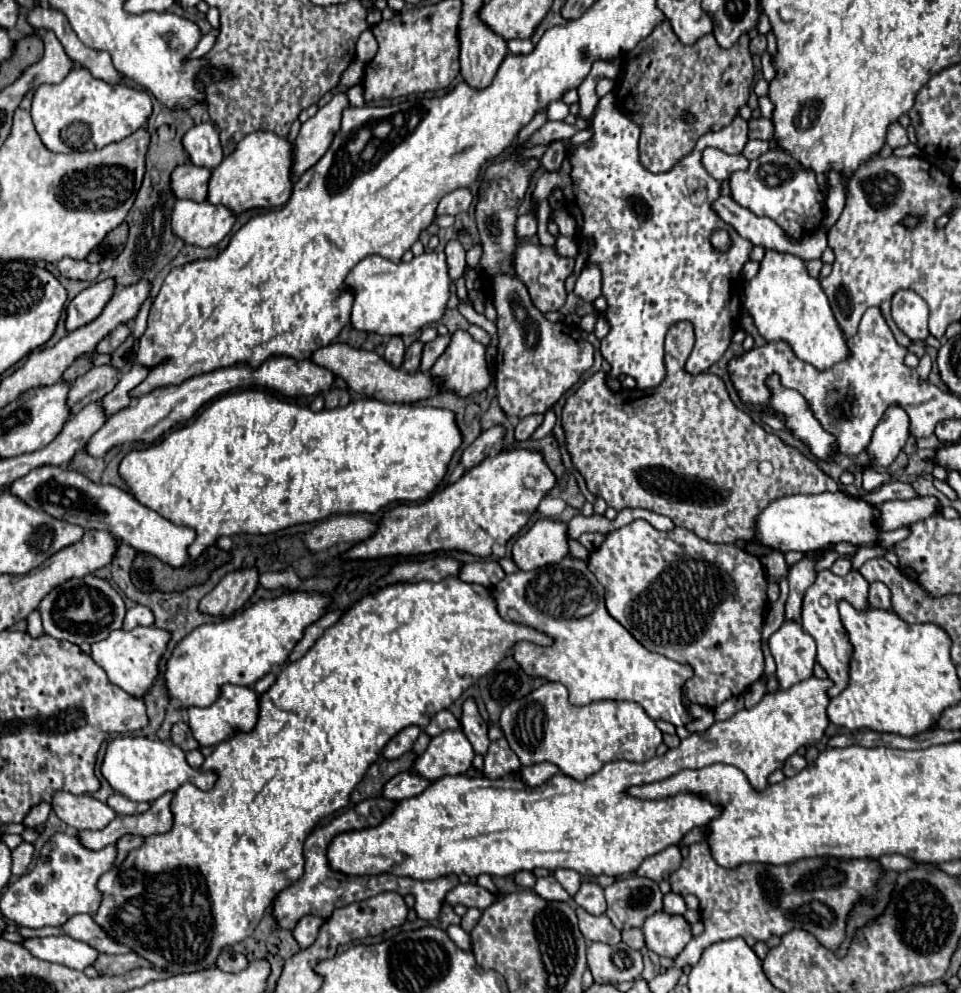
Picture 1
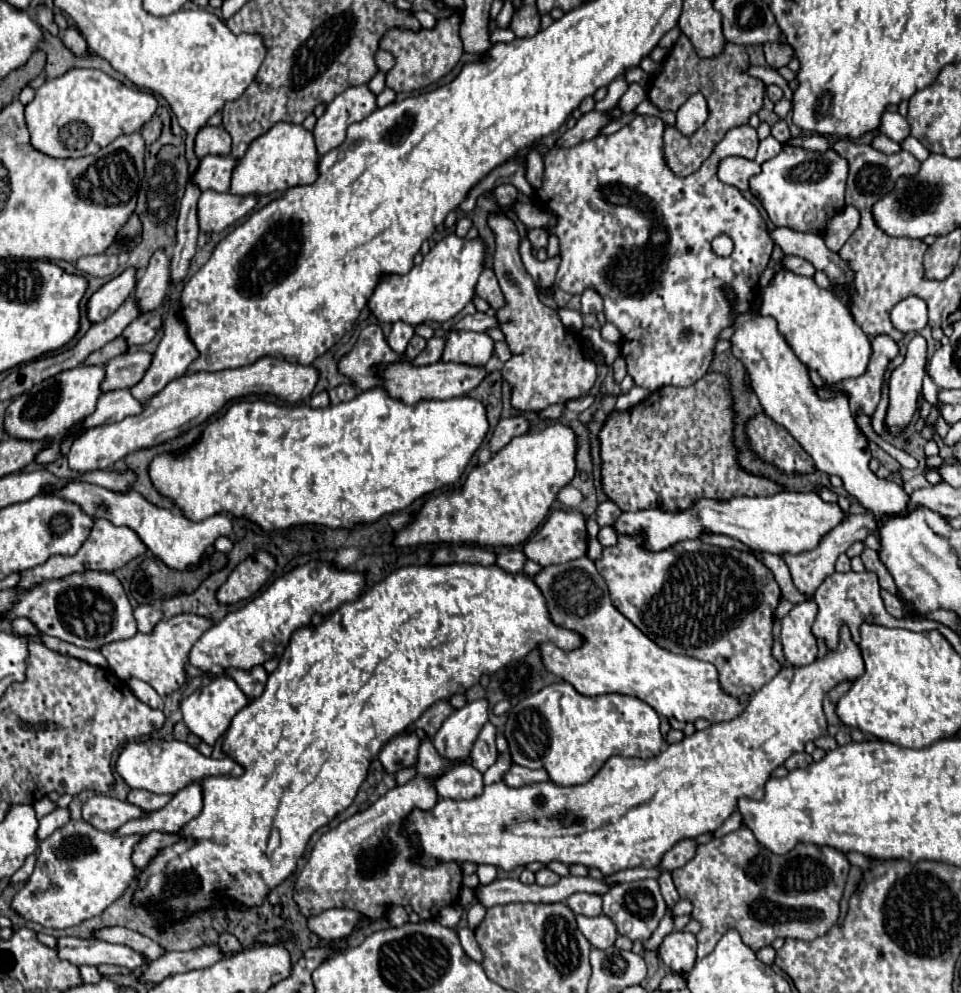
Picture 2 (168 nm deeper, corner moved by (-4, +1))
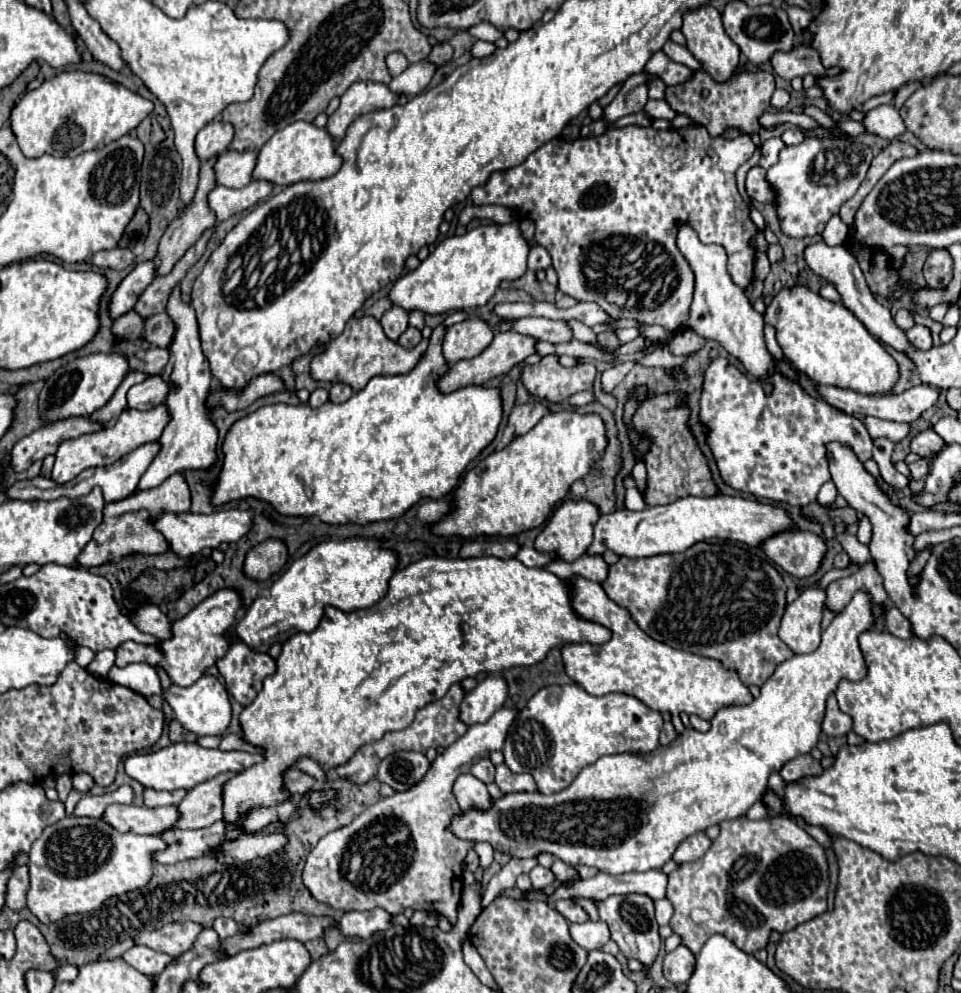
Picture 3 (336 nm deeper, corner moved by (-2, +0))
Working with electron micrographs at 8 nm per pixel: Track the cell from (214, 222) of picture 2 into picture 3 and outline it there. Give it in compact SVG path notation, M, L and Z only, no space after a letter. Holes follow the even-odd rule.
M253 180L243 188L217 186L209 194L209 206L217 214L217 222L223 222L233 214L249 210L251 206L257 206L261 200L265 200L271 194L271 190L273 190L273 184L267 180Z

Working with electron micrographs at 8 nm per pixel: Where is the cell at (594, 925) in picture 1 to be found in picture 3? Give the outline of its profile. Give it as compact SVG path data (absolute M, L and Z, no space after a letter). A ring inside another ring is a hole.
M583 922L571 924L571 938L585 950L599 950L609 942L609 928L605 922Z

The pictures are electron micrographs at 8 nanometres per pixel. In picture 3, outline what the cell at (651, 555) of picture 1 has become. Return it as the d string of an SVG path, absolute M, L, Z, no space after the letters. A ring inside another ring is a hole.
M699 542L695 546L691 546L689 550L685 552L679 552L679 554L659 554L659 556L649 556L649 558L619 558L617 564L609 566L609 576L607 580L603 582L603 590L605 594L617 602L619 606L627 608L631 612L631 616L635 618L635 622L641 626L641 630L645 630L651 638L659 640L659 642L665 642L673 648L679 648L679 650L685 650L685 652L691 652L691 654L699 654L699 656L707 656L707 658L715 658L719 660L723 666L727 666L729 670L737 670L739 676L743 678L743 682L747 686L751 684L757 684L757 686L763 686L765 680L775 672L775 668L789 660L793 656L791 648L779 640L777 636L777 630L779 630L779 624L781 624L781 616L785 612L785 592L787 592L787 586L781 578L781 574L777 572L777 568L765 558L761 556L759 550L751 550L751 548L739 548L735 544L729 544L729 542L723 542L723 544L709 544L709 542Z

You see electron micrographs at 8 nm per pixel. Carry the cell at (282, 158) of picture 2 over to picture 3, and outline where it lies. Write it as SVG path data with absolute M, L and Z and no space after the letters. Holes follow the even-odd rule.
M299 120L291 126L279 130L261 150L255 166L255 180L269 180L279 186L289 186L301 180L323 180L341 168L341 156L337 154L337 144L327 128L317 128L311 122Z

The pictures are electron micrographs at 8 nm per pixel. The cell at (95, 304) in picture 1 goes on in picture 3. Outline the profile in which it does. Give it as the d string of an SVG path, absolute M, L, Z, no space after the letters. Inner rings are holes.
M147 260L147 262L139 262L133 272L119 284L119 288L115 290L115 294L111 296L111 316L119 318L127 312L131 312L139 300L139 296L143 294L143 290L155 280L155 270L157 264L155 260Z

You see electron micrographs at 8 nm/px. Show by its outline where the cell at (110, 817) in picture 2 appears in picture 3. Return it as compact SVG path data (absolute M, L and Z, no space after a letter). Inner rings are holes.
M109 806L103 816L105 822L115 826L119 832L133 834L163 834L175 828L181 812L177 806L163 808L139 808L139 806Z

